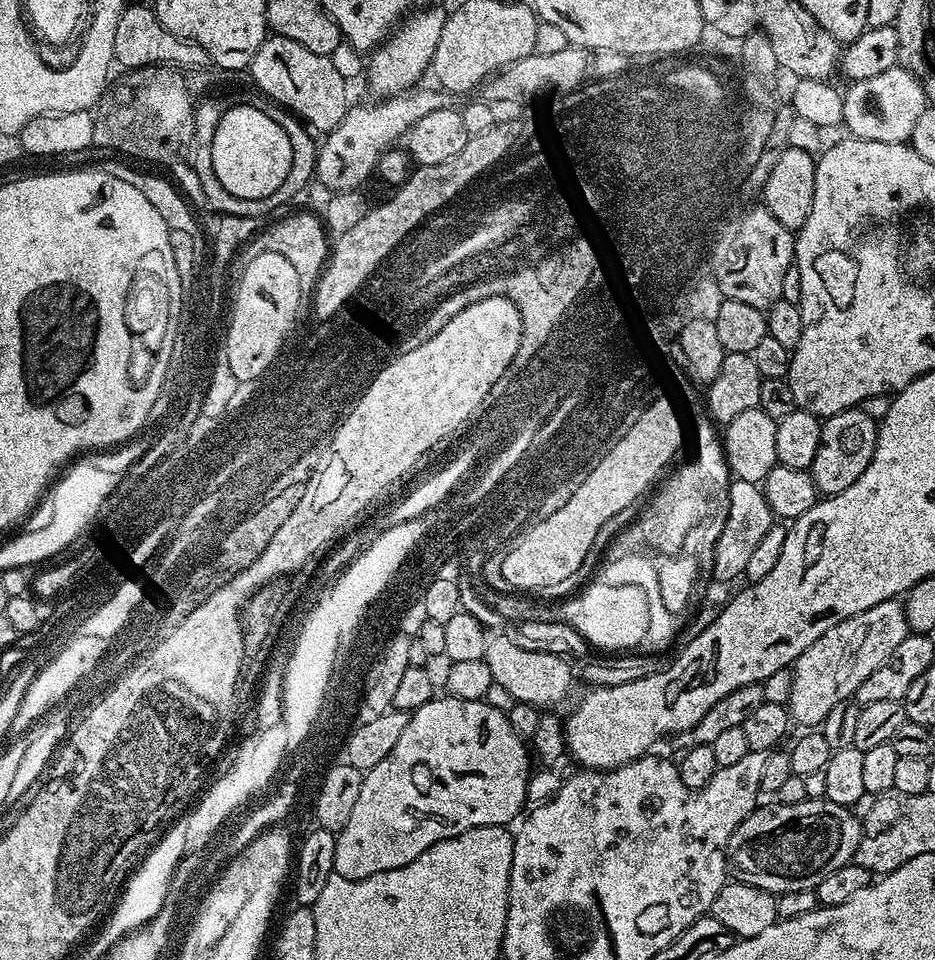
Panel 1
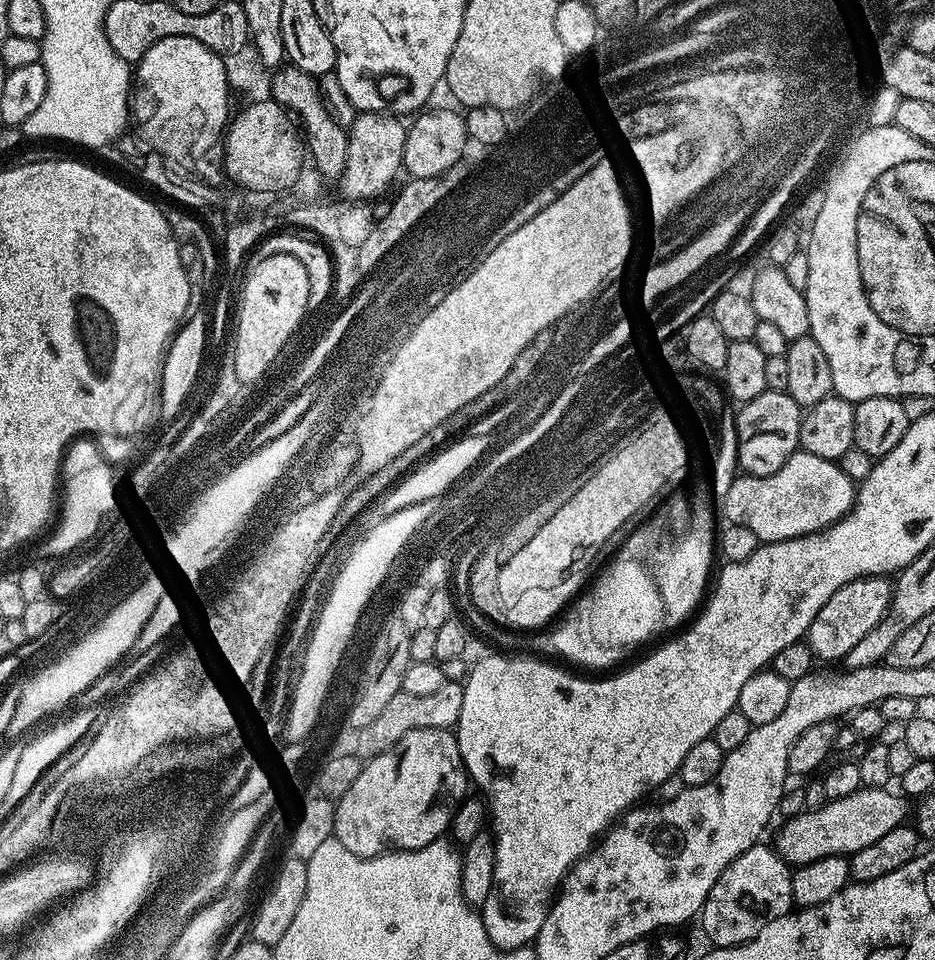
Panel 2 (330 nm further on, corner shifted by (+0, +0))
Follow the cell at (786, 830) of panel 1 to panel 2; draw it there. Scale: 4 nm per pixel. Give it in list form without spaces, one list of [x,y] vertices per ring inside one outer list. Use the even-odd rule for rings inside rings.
[[[861,786],[846,798],[827,801],[821,808],[801,810],[797,816],[790,817],[776,836],[774,851],[789,866],[809,864],[823,856],[851,857],[853,852],[871,846],[905,823],[904,803],[903,795],[895,796],[888,788]]]

